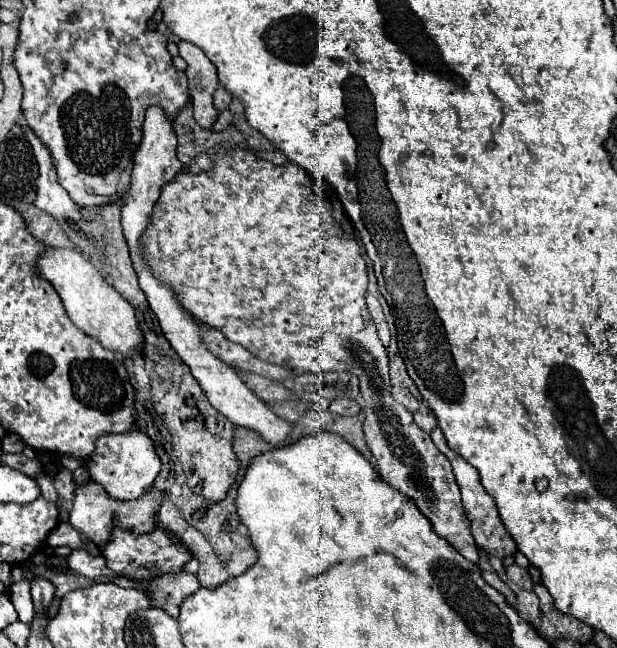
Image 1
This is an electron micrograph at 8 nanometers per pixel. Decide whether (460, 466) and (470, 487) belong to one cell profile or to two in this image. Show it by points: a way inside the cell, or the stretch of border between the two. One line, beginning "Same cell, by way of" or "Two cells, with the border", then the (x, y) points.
Same cell, by way of (467, 477)

